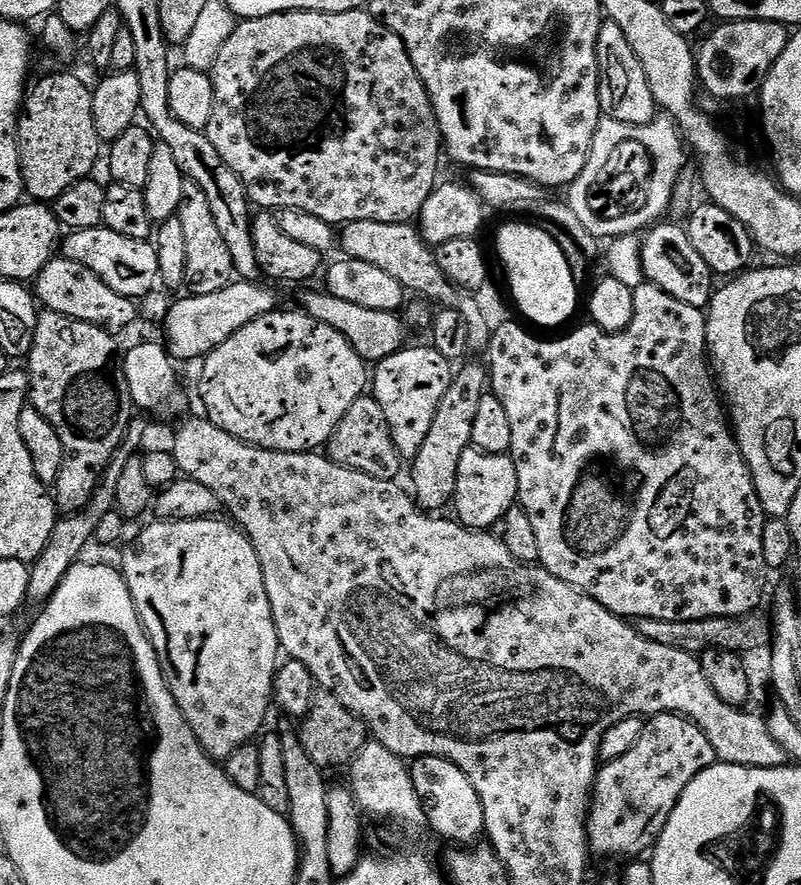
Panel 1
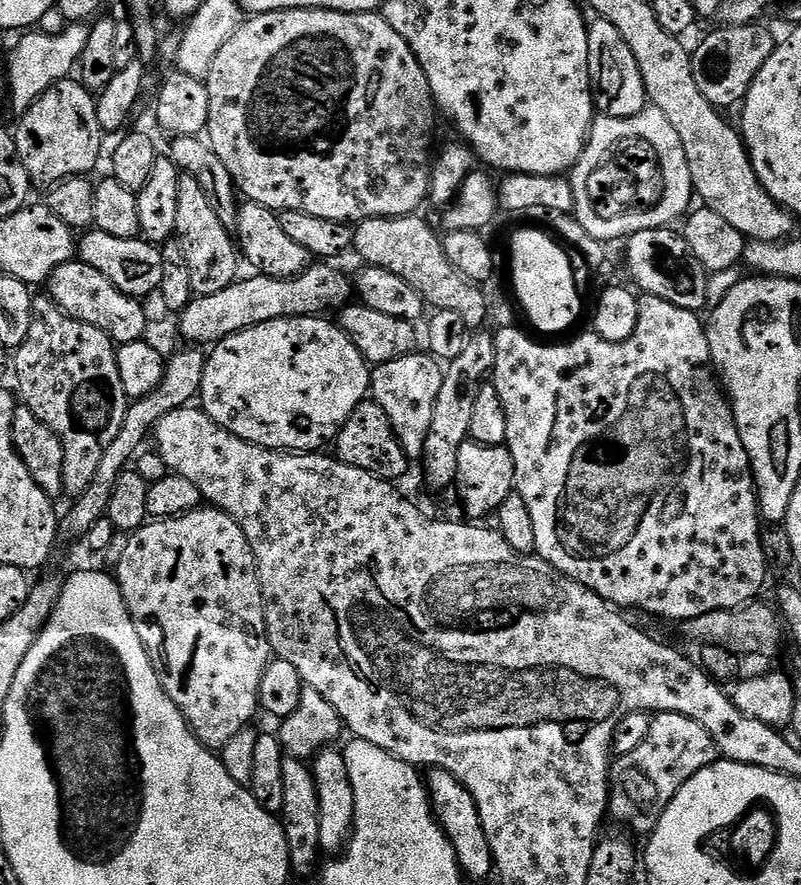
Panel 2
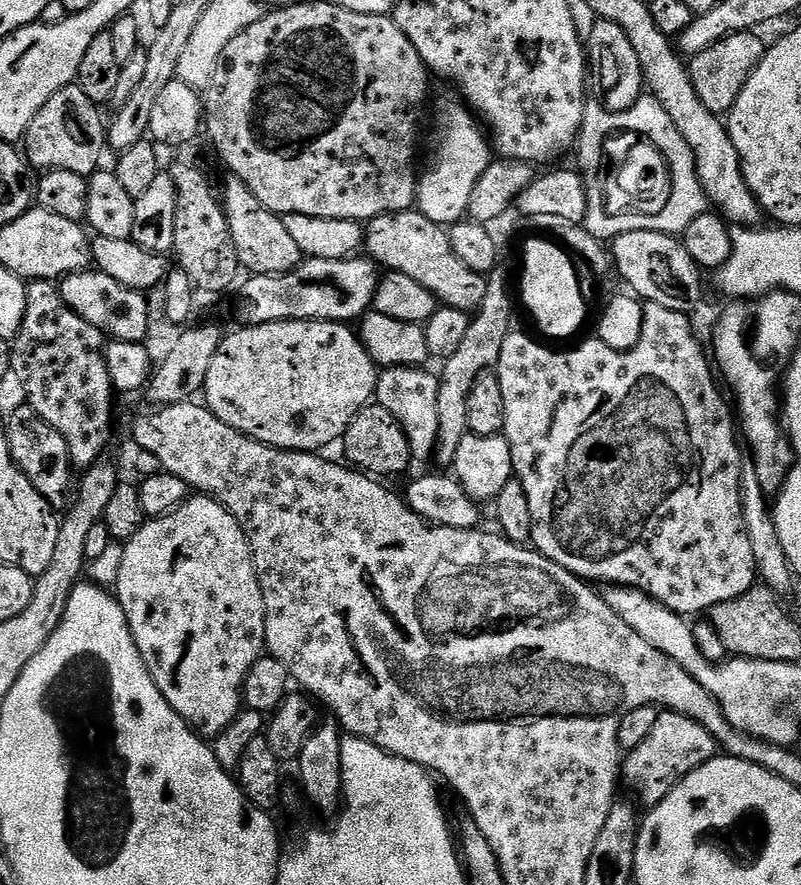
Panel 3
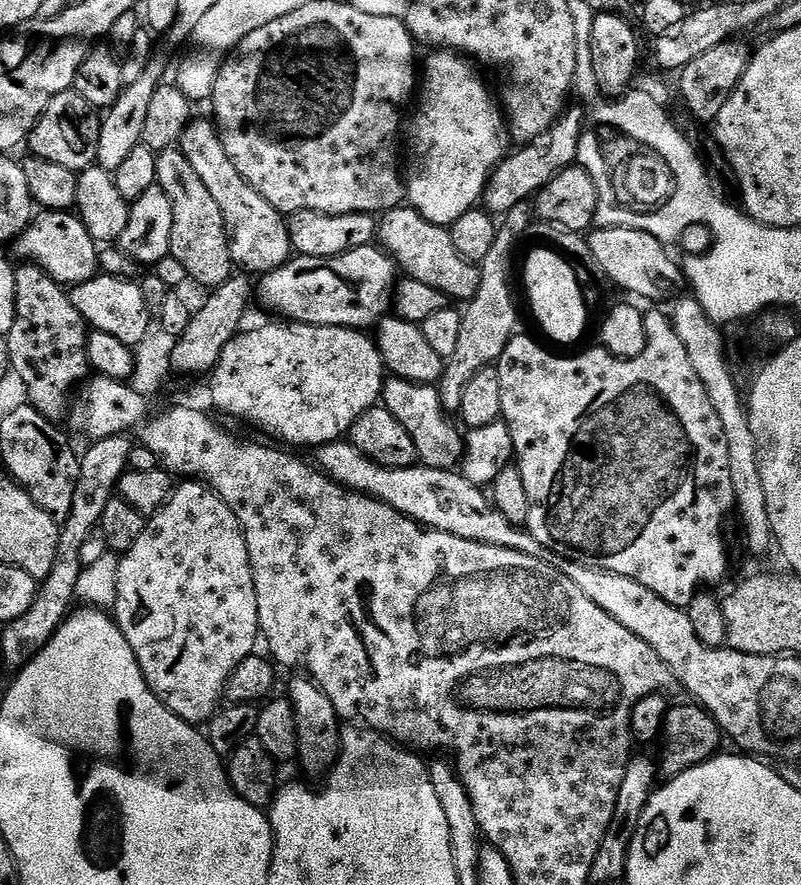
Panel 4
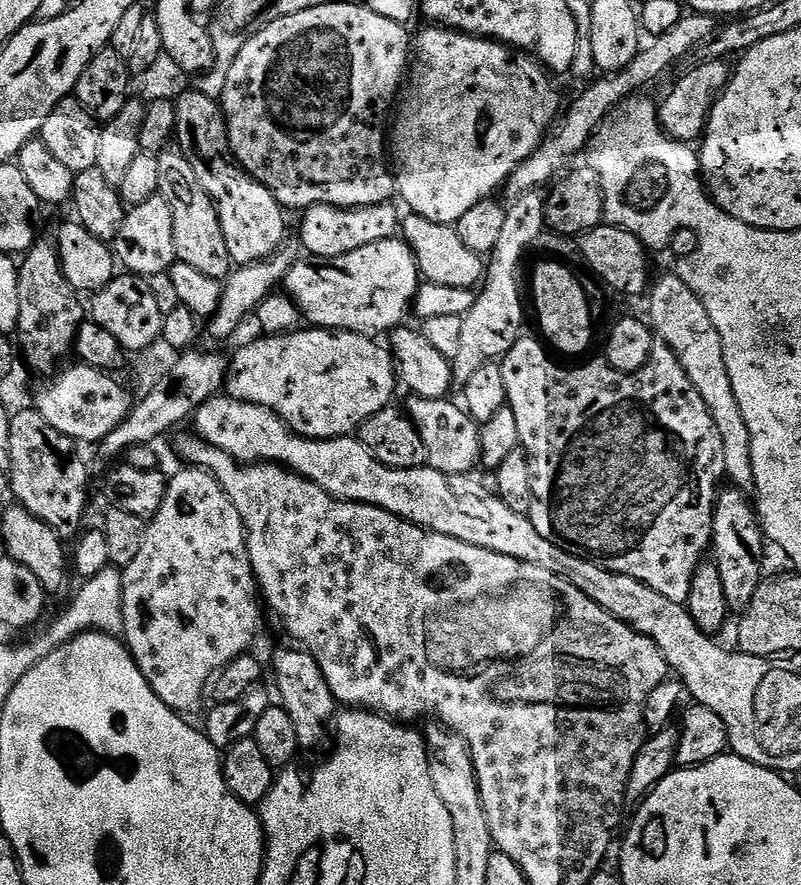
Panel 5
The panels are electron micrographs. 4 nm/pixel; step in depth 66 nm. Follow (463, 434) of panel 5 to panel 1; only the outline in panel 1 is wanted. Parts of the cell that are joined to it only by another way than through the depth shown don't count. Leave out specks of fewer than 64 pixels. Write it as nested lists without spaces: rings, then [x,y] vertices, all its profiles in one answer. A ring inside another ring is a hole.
[[[405,346],[401,352],[390,354],[390,358],[382,358],[375,365],[370,376],[370,395],[382,406],[382,414],[386,414],[390,438],[394,438],[400,457],[411,458],[422,450],[422,442],[426,442],[426,434],[430,434],[434,414],[438,414],[438,406],[442,406],[446,390],[450,390],[453,375],[453,361],[431,346]]]

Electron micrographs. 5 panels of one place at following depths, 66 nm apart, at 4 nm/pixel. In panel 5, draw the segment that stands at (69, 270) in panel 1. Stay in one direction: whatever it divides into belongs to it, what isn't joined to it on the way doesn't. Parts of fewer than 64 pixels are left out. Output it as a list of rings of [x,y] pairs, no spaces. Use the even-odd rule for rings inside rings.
[[[131,274],[117,275],[108,285],[94,293],[91,300],[90,319],[102,326],[106,334],[114,334],[125,353],[138,353],[161,339],[165,315],[159,312],[147,279]]]

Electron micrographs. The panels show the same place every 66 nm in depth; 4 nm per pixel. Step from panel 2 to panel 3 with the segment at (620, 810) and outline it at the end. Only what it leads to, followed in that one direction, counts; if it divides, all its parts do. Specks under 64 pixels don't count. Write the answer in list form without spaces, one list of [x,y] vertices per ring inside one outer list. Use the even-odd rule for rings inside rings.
[[[664,710],[660,713],[658,723],[650,729],[650,735],[643,740],[642,746],[623,757],[622,780],[625,785],[628,783],[629,790],[637,796],[635,799],[641,805],[644,803],[645,809],[651,810],[667,798],[674,786],[678,786],[706,762],[715,760],[717,755],[718,745],[706,726],[680,712]]]

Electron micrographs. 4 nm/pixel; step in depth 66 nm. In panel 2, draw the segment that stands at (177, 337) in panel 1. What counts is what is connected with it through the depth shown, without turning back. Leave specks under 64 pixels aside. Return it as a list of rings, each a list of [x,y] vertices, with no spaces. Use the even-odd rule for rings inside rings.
[[[313,263],[294,278],[270,278],[252,274],[249,280],[237,279],[235,284],[218,290],[218,294],[196,296],[179,313],[179,335],[192,346],[215,346],[230,334],[287,316],[315,316],[348,307],[354,296],[354,284],[344,272],[331,263]]]

